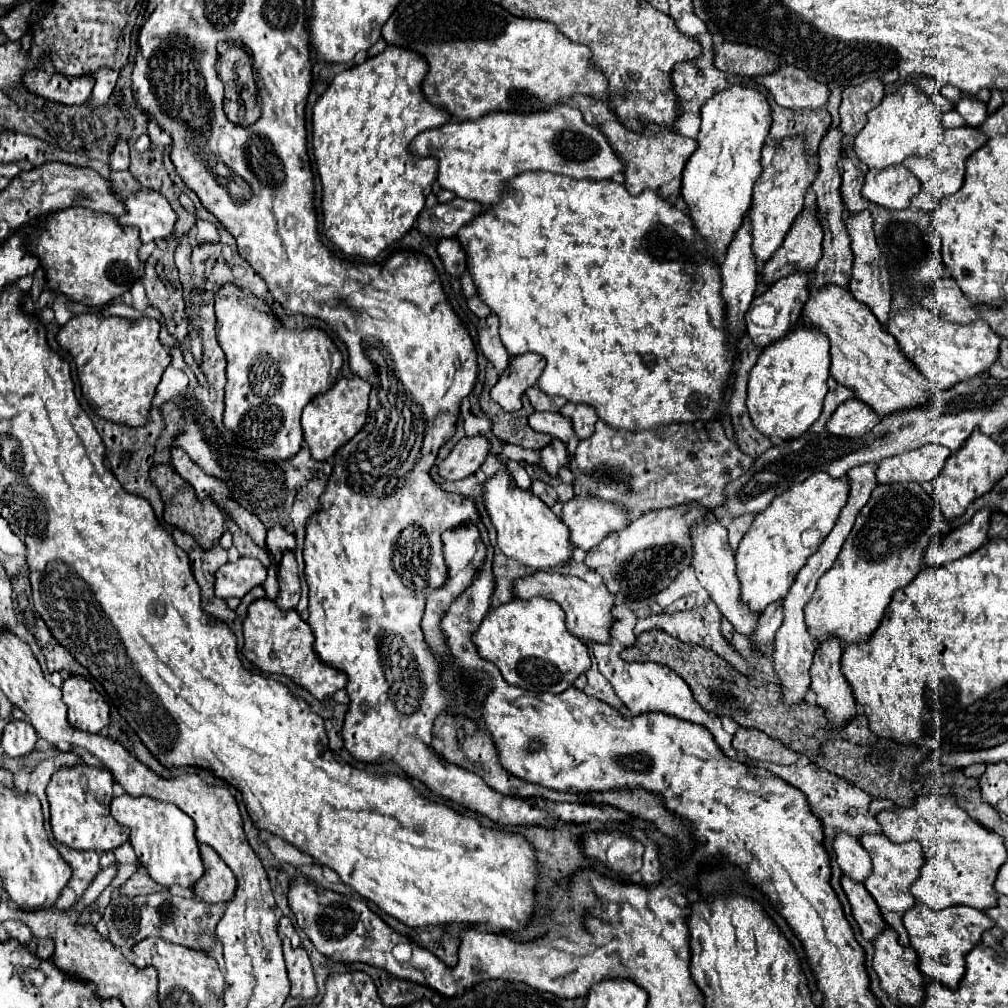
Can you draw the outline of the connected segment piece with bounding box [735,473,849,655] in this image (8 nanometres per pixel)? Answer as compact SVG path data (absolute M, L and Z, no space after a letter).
M813 473L803 483L793 485L789 491L771 501L771 505L753 519L753 525L745 533L735 551L737 577L741 583L741 601L753 613L761 613L753 631L751 649L755 655L763 655L763 647L773 643L777 629L781 627L781 599L787 595L799 569L817 551L824 538L833 529L839 511L849 495L849 481L833 479L827 473Z

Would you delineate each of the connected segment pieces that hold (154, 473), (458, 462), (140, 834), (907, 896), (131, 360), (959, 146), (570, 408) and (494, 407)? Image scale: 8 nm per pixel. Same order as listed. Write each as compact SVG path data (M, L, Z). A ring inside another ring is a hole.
M155 465L151 469L151 479L153 479L155 487L161 491L161 499L165 503L165 515L163 515L163 519L169 525L177 527L179 531L189 533L203 549L211 549L221 539L221 535L225 531L223 529L225 517L219 511L219 507L213 505L213 501L209 501L209 499L197 501L193 487L185 479L181 479L181 475L175 473L175 469L171 465Z
M463 437L451 453L437 465L439 477L447 481L459 481L469 475L473 475L481 463L485 461L485 455L489 451L489 443L485 437Z
M127 793L113 797L111 815L117 823L129 829L129 843L135 849L137 861L147 869L155 883L163 887L181 885L185 889L193 889L193 883L203 875L203 863L195 839L195 823L189 815L185 815L173 803L153 797L131 797Z
M863 835L861 837L861 845L865 847L865 851L871 855L873 859L873 873L871 877L865 881L865 887L869 889L869 893L873 895L873 899L879 905L879 911L885 919L885 923L889 927L893 927L899 935L899 943L903 947L909 947L909 937L907 931L903 927L903 913L907 909L911 909L915 905L915 899L909 891L909 887L913 885L913 881L919 877L919 869L923 867L923 851L921 845L917 841L909 841L909 843L891 843L885 835Z
M85 313L73 317L59 329L57 343L73 355L81 393L99 417L129 427L147 421L155 387L161 381L165 367L171 363L169 349L159 343L159 323L155 319L97 317Z
M973 127L945 129L945 141L929 157L923 157L923 159L909 157L909 159L905 159L903 165L921 181L921 193L911 199L911 205L915 209L931 213L943 197L959 191L961 185L963 185L963 177L965 177L965 161L967 161L967 157L973 151L977 151L979 147L983 147L985 141L987 141L987 135L983 135L981 131L975 131Z
M567 403L561 409L561 415L573 421L573 429L577 439L585 439L595 431L595 423L597 423L597 413L593 407L589 405L575 405L575 403Z
M487 365L485 369L485 389L479 395L479 403L483 413L493 421L493 435L503 441L503 443L511 443L511 445L519 445L523 449L543 449L545 445L551 443L549 435L539 435L535 433L529 425L527 425L527 417L521 413L507 413L503 411L491 397L489 391L495 385L495 379L499 377L499 373Z

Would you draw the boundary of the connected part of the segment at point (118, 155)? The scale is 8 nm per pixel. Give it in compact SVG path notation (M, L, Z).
M117 143L117 147L111 153L111 169L113 171L123 171L129 167L129 145L127 143Z

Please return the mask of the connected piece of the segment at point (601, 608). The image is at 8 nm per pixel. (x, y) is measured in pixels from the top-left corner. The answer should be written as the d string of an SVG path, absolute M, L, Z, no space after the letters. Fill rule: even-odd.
M537 571L533 575L525 575L521 579L517 579L513 583L513 597L517 599L531 599L531 597L545 597L551 599L555 603L561 605L561 609L567 615L567 631L579 639L585 639L589 643L607 643L609 637L609 629L613 625L613 601L615 597L609 593L609 589L605 585L599 587L591 587L587 585L583 579L573 577L573 575L563 575L563 573L555 573L555 571Z

